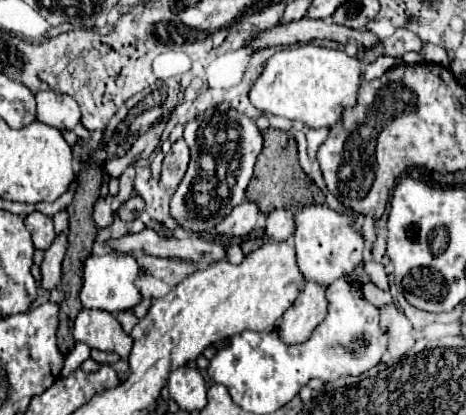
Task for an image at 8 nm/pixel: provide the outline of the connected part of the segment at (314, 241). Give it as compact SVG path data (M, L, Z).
M326 205L306 207L296 215L296 231L294 231L296 263L304 281L328 287L336 279L350 275L354 271L354 267L362 261L364 239L360 231L352 229L352 223L354 223L352 217L336 213Z

